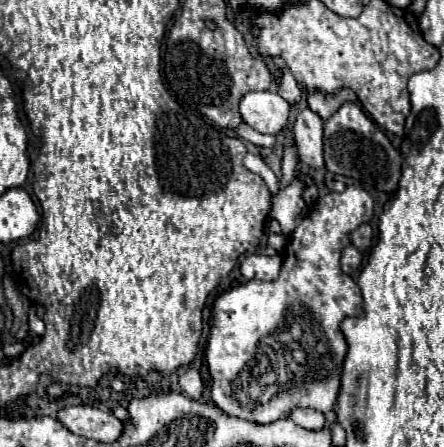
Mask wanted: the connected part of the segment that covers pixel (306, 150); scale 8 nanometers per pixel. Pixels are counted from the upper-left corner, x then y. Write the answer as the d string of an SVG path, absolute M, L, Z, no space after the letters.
M305 108L299 112L293 126L299 162L321 168L323 166L323 120L313 110Z

